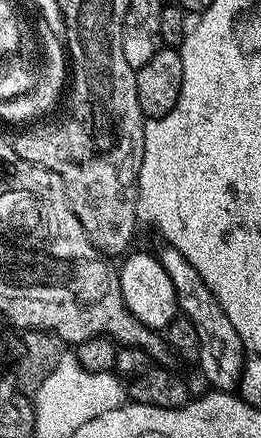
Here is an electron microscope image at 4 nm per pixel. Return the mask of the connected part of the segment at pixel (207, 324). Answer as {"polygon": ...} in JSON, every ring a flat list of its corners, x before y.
{"polygon":[[164,246,162,250,159,258,176,291,178,310,198,329,202,346,206,350,209,348,209,353,205,351,200,354,201,373,209,387,222,393,233,393,240,386,245,367,245,348,239,339,239,331,231,327,231,319,227,319,215,295,211,295,207,283,203,283,199,271,187,263,182,253,173,246]]}

